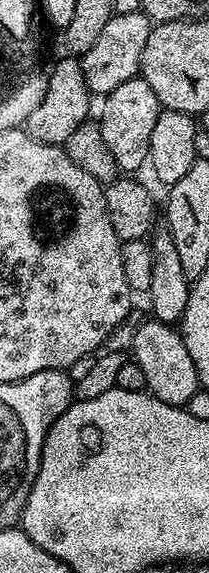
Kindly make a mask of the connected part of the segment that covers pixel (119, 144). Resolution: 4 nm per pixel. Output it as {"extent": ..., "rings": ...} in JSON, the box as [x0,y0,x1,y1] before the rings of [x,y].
{"extent":[101,77,160,173],"rings":[[[140,77],[124,81],[110,95],[101,100],[102,132],[104,141],[108,141],[108,149],[112,149],[112,157],[116,157],[116,165],[123,172],[134,173],[138,166],[145,164],[150,158],[150,138],[156,125],[156,117],[160,104],[156,93],[152,93],[152,85]]]}

